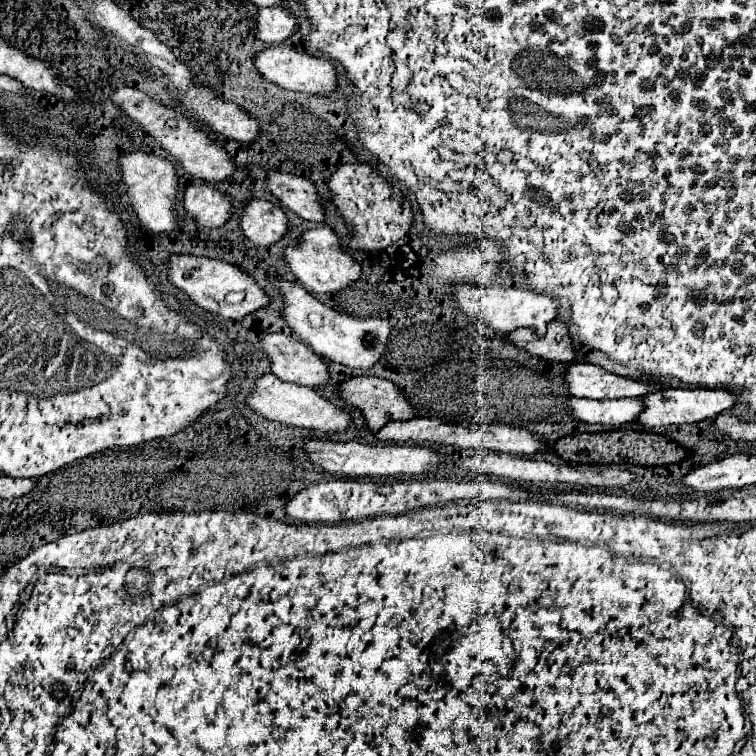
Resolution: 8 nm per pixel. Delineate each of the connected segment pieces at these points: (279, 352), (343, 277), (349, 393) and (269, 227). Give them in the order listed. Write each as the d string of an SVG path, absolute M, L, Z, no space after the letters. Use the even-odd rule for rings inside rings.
M263 333L261 345L269 357L271 371L279 379L307 387L317 387L327 381L327 363L305 343L283 337L283 333Z
M319 225L305 231L297 239L297 243L285 247L283 261L291 269L295 279L313 293L337 293L351 281L357 281L361 275L359 261L355 261L351 253L345 251L345 247L339 243L339 237L327 225Z
M349 377L337 387L339 397L361 411L367 429L377 433L387 421L405 421L415 417L415 411L407 405L401 391L379 377Z
M249 199L243 205L239 225L247 239L255 245L269 247L277 243L287 231L287 217L281 207L265 199Z

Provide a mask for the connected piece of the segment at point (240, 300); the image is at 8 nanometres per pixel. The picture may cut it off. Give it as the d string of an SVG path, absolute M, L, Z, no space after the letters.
M171 253L167 263L167 279L173 287L181 289L197 307L211 315L219 315L221 319L243 319L247 313L267 305L267 295L249 275L217 259Z

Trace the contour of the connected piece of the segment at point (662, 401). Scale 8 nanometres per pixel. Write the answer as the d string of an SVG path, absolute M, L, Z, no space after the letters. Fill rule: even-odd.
M659 387L643 397L643 413L639 413L637 423L643 427L667 427L679 423L697 423L697 421L713 421L719 413L729 409L735 403L735 397L727 391L715 389L673 389L673 387Z

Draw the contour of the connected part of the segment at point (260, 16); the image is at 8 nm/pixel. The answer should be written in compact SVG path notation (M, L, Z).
M281 7L259 9L255 19L255 37L267 45L283 43L291 33L295 33L295 17Z

